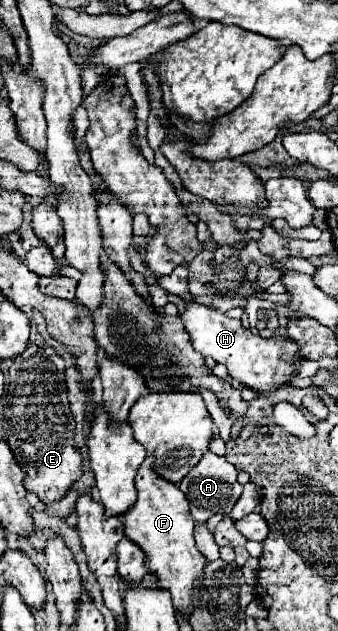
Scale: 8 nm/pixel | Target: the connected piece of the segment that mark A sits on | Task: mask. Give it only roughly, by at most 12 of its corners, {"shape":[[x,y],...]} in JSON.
{"shape":[[206,451],[180,481],[192,515],[230,513],[242,495],[236,467]]}

